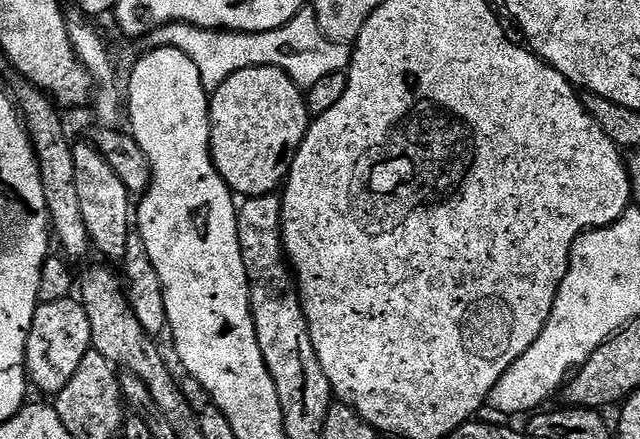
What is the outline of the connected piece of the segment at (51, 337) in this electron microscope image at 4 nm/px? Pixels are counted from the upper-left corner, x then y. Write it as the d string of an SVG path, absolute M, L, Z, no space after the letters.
M70 298L59 302L38 303L31 330L27 338L25 351L25 370L27 380L49 398L71 382L71 374L79 370L79 362L83 362L83 354L91 351L91 322L87 322L87 310L81 305L80 299Z

